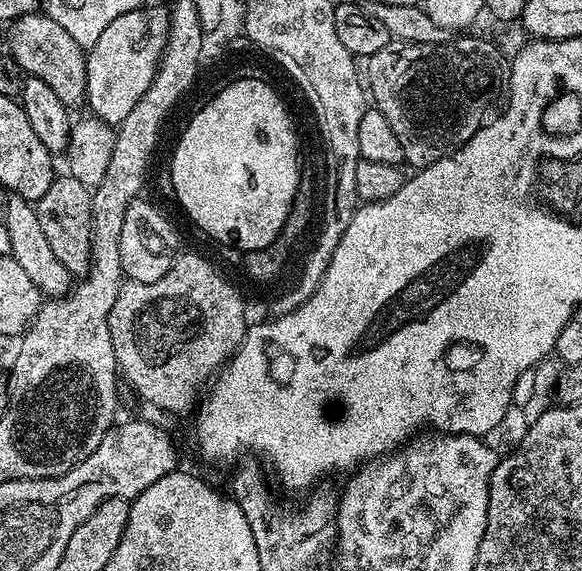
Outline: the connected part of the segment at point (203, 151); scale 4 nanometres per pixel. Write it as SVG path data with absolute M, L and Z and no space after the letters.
M240 79L233 80L234 87L220 101L215 101L208 109L202 113L202 118L192 122L192 130L185 133L184 141L178 145L176 152L176 190L178 202L186 207L195 221L200 221L201 234L213 237L216 241L221 241L224 245L233 245L240 251L264 248L267 244L278 236L282 231L283 224L286 223L287 215L292 209L292 200L295 199L295 191L298 187L300 177L300 167L302 164L302 154L296 150L296 129L292 126L290 109L275 101L272 93L264 90L264 85L253 85L244 83Z

